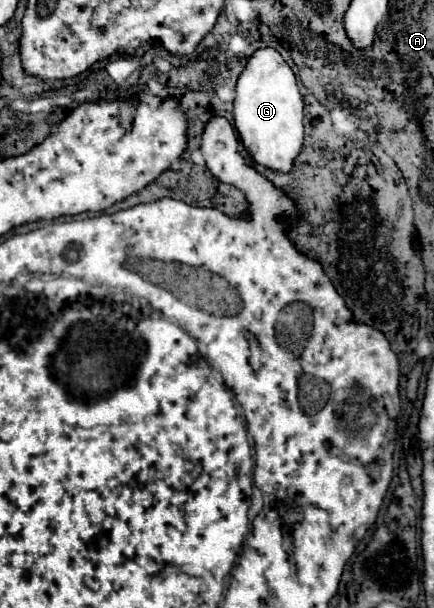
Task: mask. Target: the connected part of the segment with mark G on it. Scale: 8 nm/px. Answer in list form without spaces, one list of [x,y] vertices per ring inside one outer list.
[[[261,48],[249,58],[237,80],[233,120],[247,154],[257,164],[281,174],[291,172],[303,146],[303,98],[293,70],[277,50]]]

